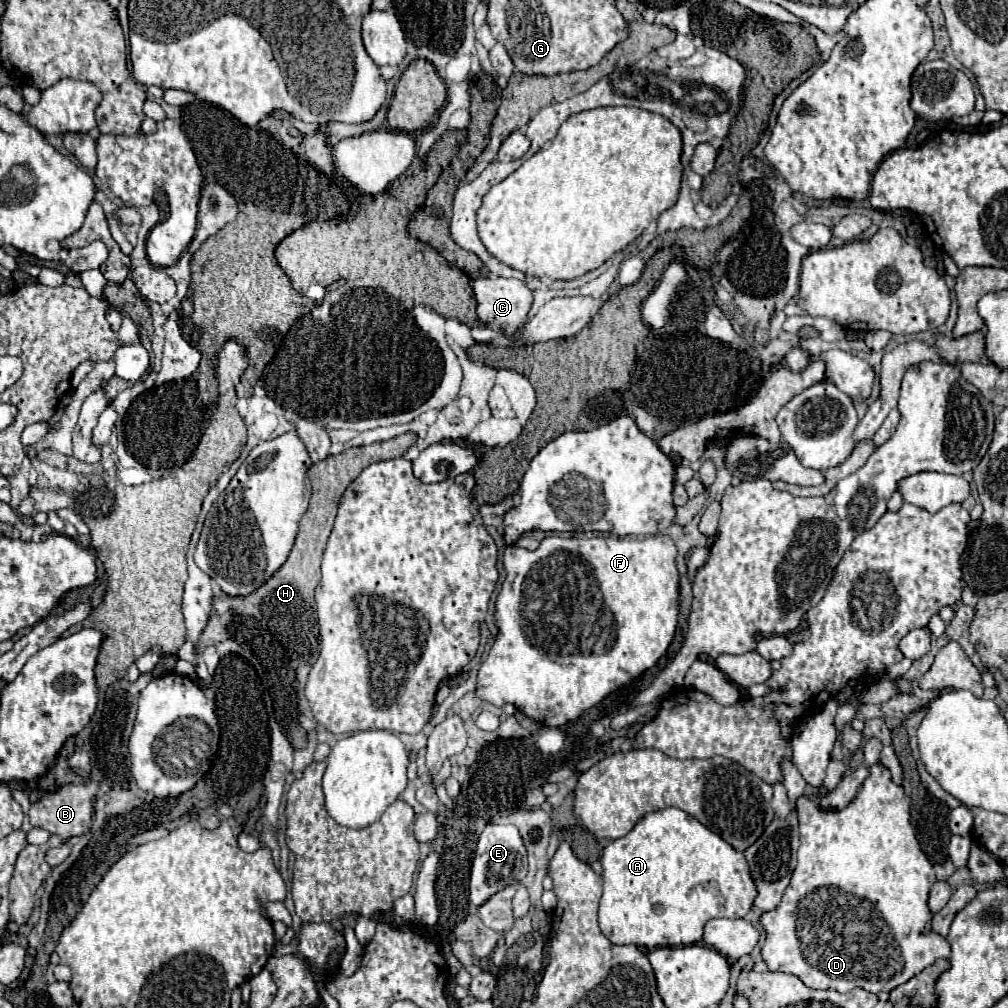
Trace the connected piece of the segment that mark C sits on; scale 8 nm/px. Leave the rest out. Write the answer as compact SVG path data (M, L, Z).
M480 277L480 279L472 279L470 285L474 289L474 297L478 303L476 315L492 331L512 335L512 333L516 333L518 325L522 325L522 321L526 321L528 309L532 305L532 291L522 281L506 279L506 277Z

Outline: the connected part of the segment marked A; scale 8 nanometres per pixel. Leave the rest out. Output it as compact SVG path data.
M666 807L654 813L646 813L638 819L634 829L604 847L602 857L602 899L598 909L598 923L602 933L616 945L638 945L646 951L656 947L692 945L702 941L702 929L712 917L740 919L744 917L756 897L750 869L740 851L728 845L722 837L704 827L696 817Z

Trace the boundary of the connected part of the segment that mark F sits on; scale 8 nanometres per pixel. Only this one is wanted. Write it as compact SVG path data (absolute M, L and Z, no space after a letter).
M593 532L586 537L560 537L560 535L550 535L540 541L536 551L520 549L516 545L506 547L504 551L504 569L506 569L506 579L502 583L502 589L496 597L496 627L498 635L496 641L490 649L488 659L482 663L478 671L478 685L476 685L476 695L496 707L502 707L506 703L512 703L518 711L522 711L526 717L550 725L550 727L560 727L572 719L578 719L582 711L594 707L600 703L608 693L616 691L618 687L630 683L638 675L642 675L646 669L654 667L656 661L666 653L674 631L678 625L678 569L674 563L674 541L668 535L650 535L645 537L618 537L611 533Z

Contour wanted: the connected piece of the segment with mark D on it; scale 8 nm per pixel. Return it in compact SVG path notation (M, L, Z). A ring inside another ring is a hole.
M882 763L870 767L870 775L844 809L820 811L818 803L806 797L798 799L796 807L800 819L798 865L780 905L760 915L760 925L766 933L762 959L770 971L796 975L810 989L848 993L862 987L880 993L906 983L938 957L950 957L946 939L938 933L930 933L932 913L928 893L936 881L932 863L918 845L910 823L910 801L904 789L892 781L890 771Z

